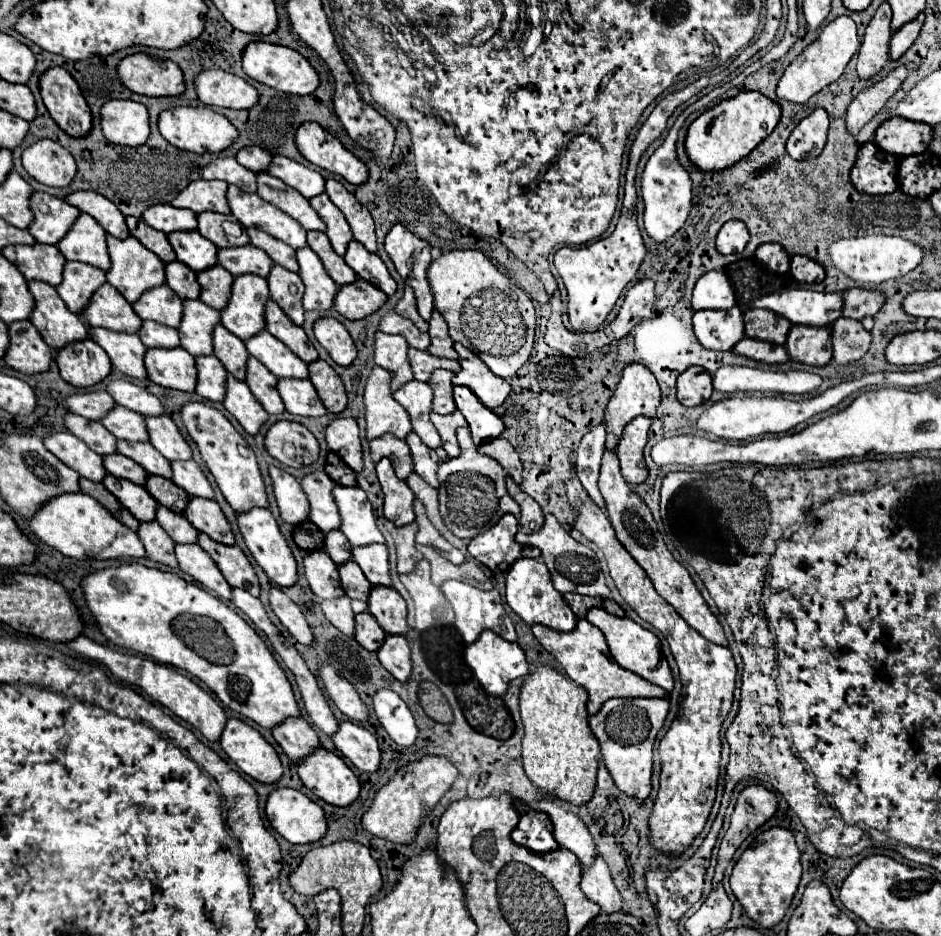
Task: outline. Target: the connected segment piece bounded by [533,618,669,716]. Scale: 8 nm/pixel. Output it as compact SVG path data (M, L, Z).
M585 618L577 622L577 628L573 632L555 632L543 624L535 624L533 634L541 642L541 646L557 658L565 674L589 692L589 700L587 700L589 716L595 714L609 698L669 698L669 694L663 688L657 688L651 682L647 684L647 680L643 680L641 676L635 676L619 668L619 664L611 660L603 632L599 632L599 628L595 628Z

